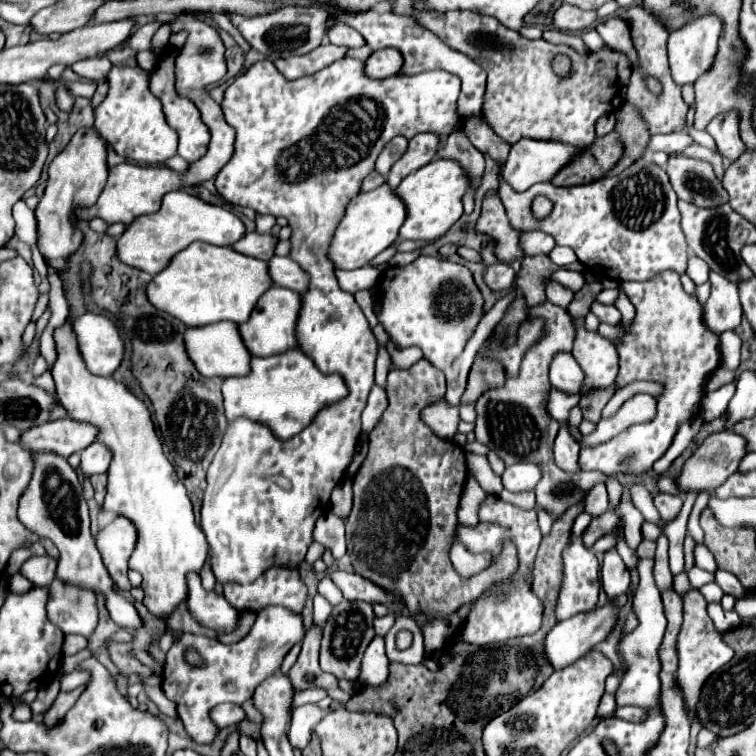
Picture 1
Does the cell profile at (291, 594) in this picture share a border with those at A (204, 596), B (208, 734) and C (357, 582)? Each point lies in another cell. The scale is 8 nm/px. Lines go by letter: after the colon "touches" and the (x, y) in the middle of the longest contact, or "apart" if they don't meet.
A: touches (231, 604)
B: touches (281, 606)
C: apart

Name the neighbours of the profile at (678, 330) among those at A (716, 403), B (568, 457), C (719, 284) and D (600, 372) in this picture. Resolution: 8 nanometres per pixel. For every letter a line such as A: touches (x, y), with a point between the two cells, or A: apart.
A: touches (700, 401)
B: touches (577, 457)
C: touches (706, 322)
D: touches (618, 361)

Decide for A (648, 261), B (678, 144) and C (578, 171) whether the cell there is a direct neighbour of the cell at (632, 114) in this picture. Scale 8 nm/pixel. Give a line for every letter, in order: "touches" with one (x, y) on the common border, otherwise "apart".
A: touches (627, 167)
B: touches (647, 144)
C: touches (623, 151)

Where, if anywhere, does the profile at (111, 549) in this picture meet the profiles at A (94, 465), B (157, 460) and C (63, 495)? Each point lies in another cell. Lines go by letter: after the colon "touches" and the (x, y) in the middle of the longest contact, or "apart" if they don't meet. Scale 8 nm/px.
A: apart
B: touches (137, 535)
C: touches (102, 558)

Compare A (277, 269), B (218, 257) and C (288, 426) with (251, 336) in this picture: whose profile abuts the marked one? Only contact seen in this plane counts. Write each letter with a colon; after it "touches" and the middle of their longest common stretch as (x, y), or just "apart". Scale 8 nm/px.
A: touches (288, 288)
B: touches (255, 306)
C: touches (275, 354)

